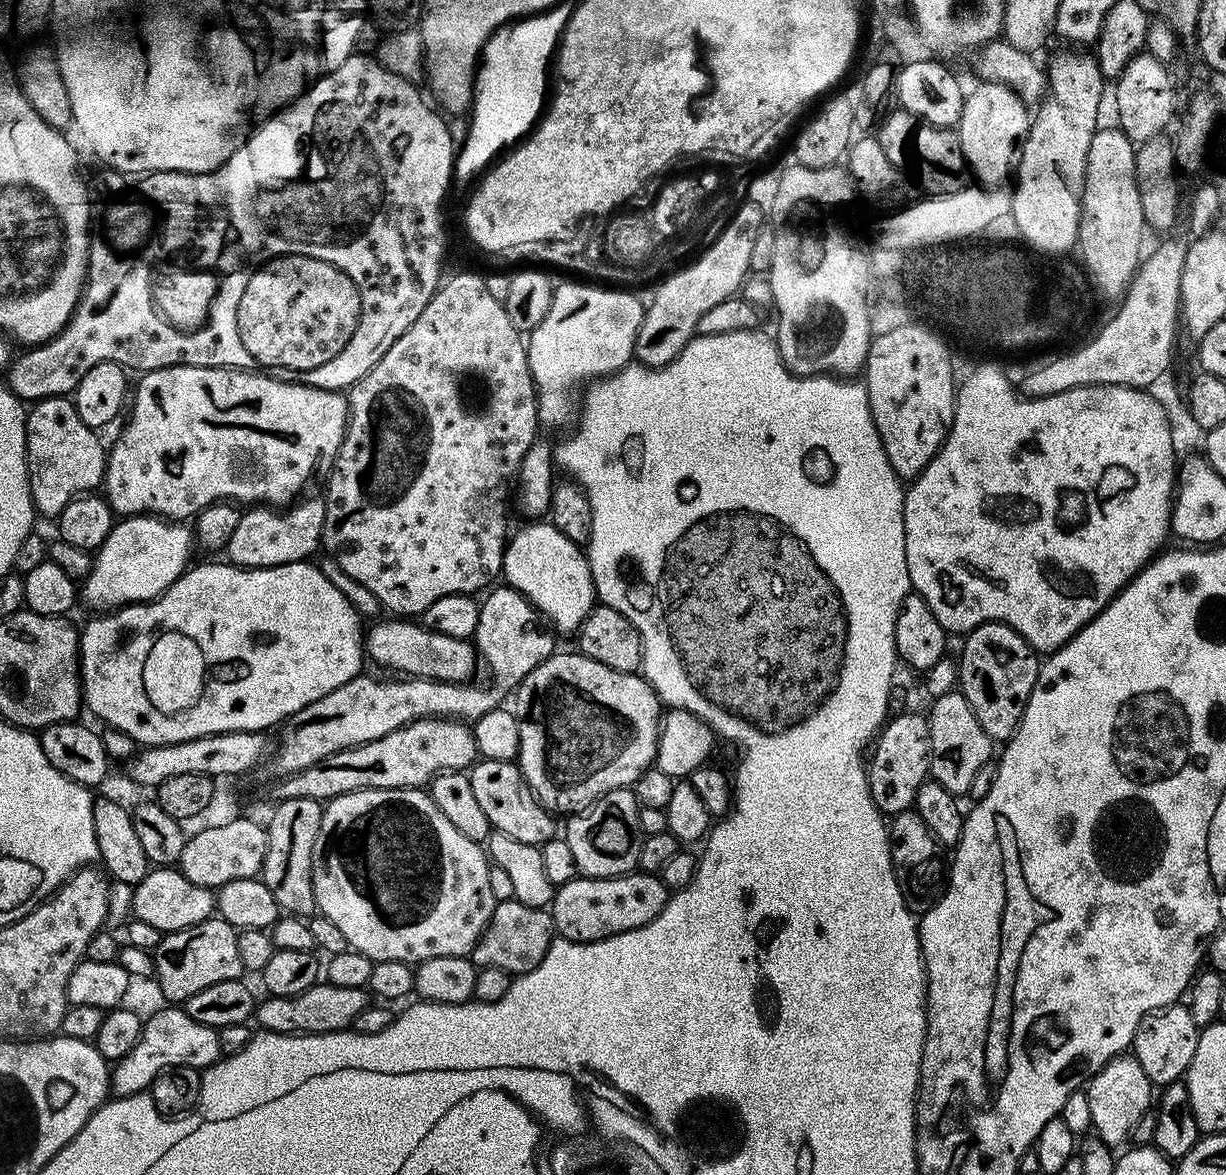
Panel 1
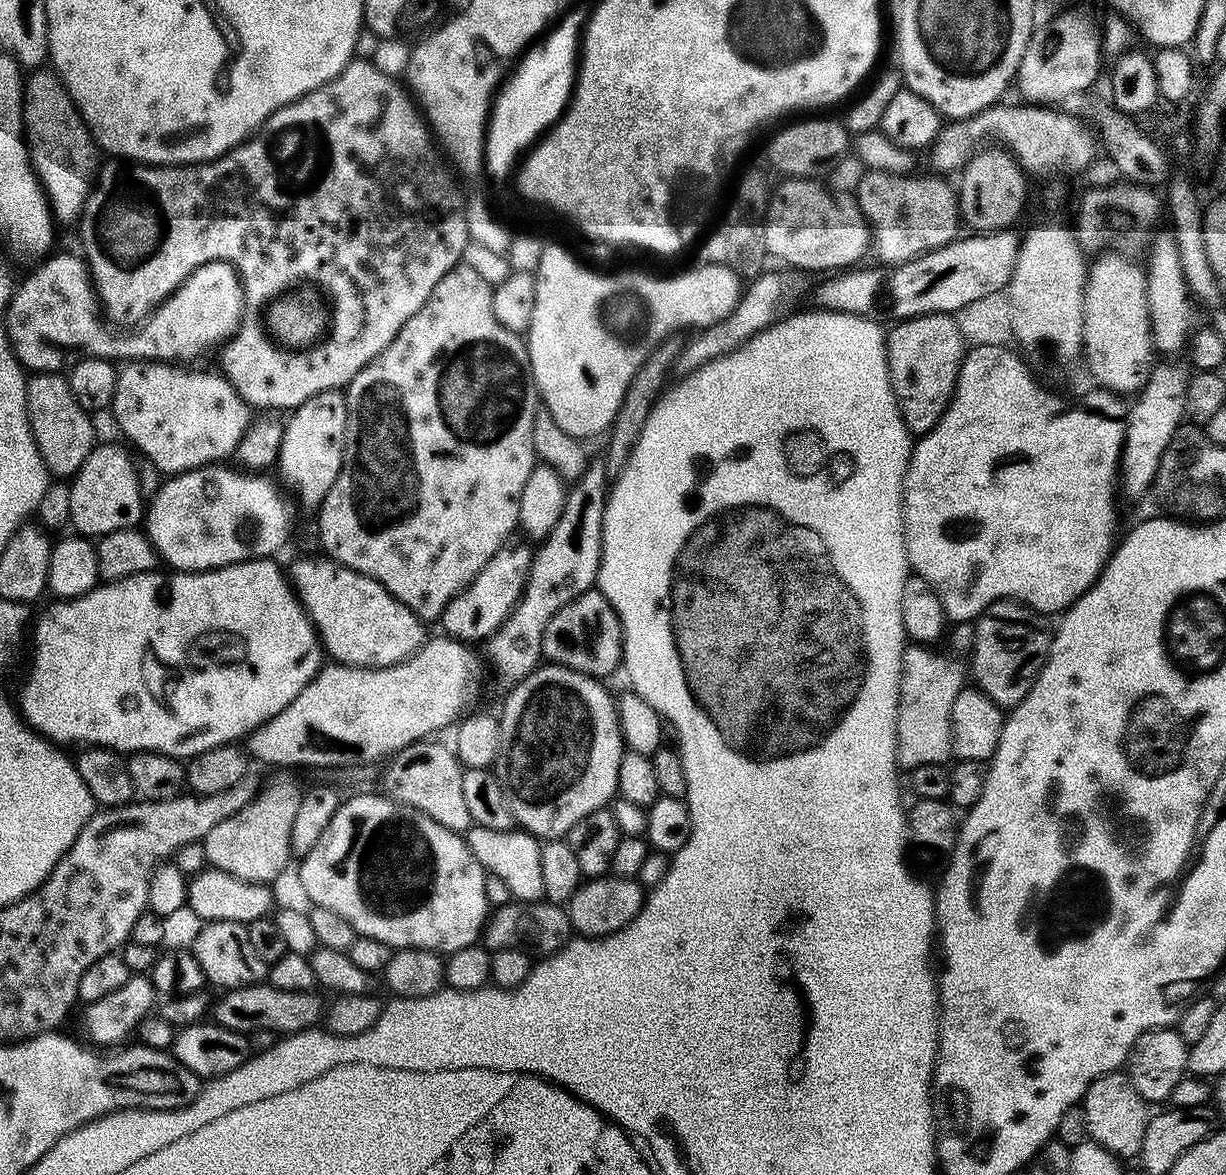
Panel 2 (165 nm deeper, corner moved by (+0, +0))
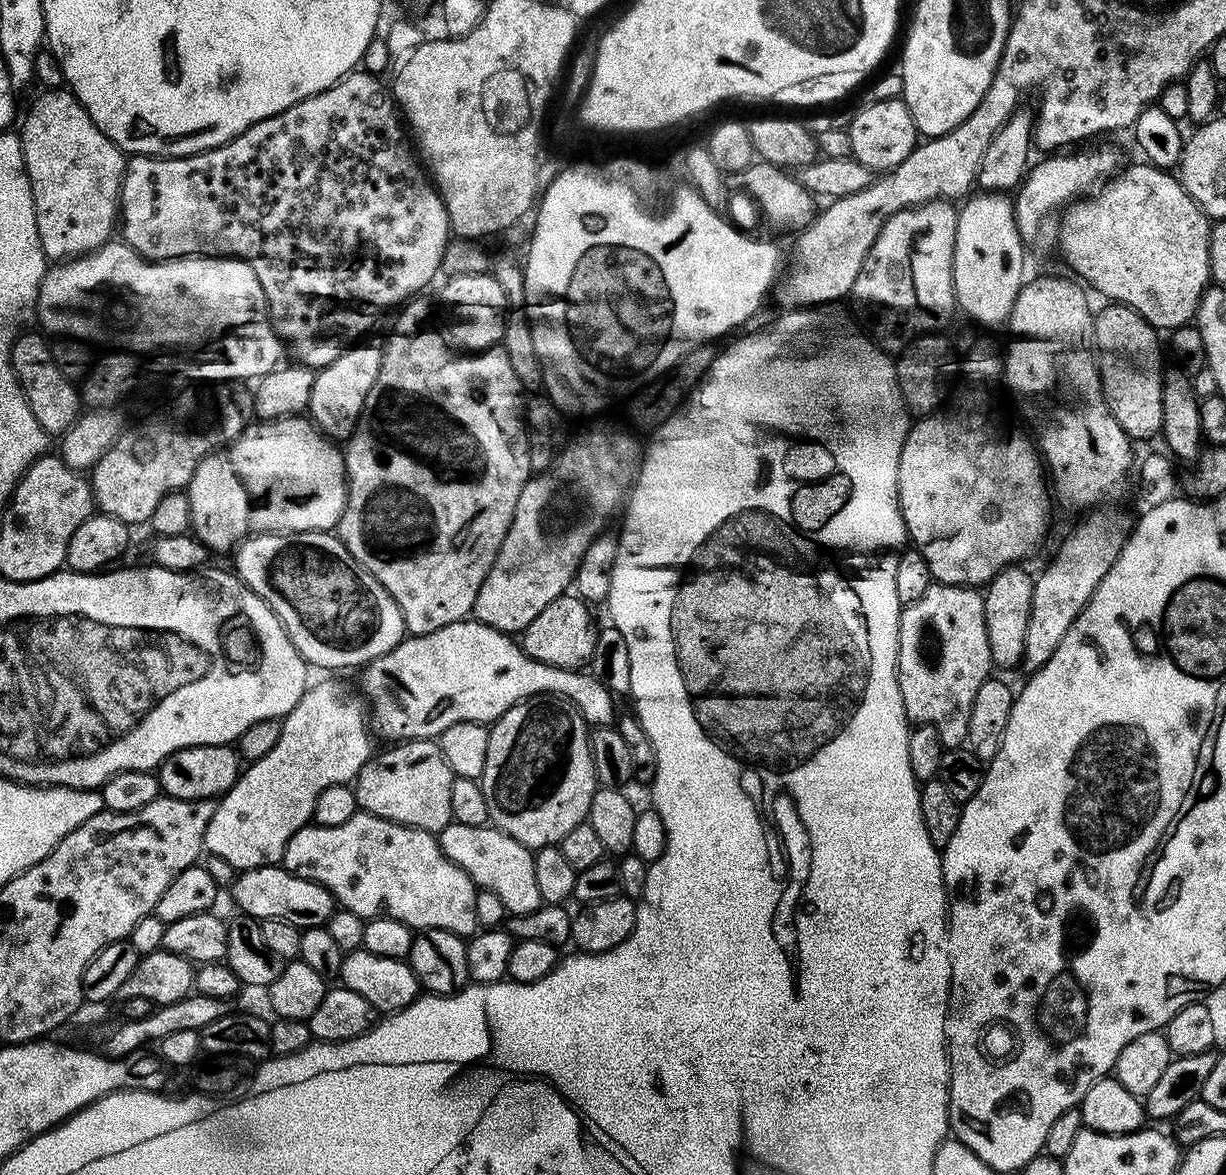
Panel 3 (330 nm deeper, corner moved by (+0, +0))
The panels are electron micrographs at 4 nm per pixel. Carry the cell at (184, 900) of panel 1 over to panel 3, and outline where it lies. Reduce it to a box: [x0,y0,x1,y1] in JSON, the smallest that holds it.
[232,866,337,929]

